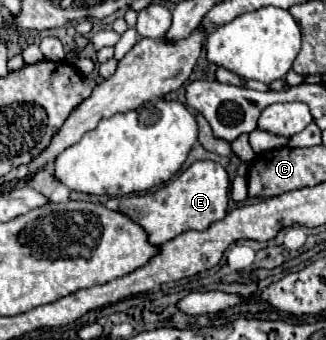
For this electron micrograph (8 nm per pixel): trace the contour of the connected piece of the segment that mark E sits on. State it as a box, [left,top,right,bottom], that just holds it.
[105,161,231,245]

